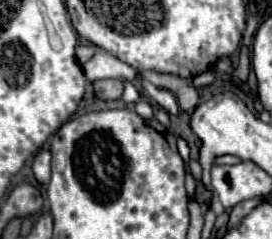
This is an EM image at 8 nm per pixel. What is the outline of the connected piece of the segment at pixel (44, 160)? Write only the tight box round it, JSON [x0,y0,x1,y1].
[32,149,50,185]

